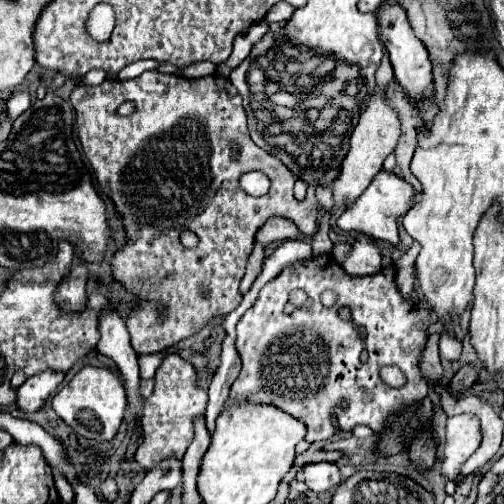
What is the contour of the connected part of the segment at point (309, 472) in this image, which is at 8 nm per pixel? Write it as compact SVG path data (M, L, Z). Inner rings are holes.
M310 462L302 468L304 472L304 482L310 490L314 492L324 492L330 488L336 488L342 478L340 478L340 470L336 464L328 464L328 462Z

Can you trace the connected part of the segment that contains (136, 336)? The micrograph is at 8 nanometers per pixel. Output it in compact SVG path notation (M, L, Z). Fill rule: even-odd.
M144 72L132 80L106 78L100 86L76 86L70 94L70 104L76 112L78 138L96 174L96 184L114 202L116 214L122 218L126 230L126 246L114 252L110 266L112 278L136 298L136 306L126 314L126 326L132 336L132 348L138 354L154 354L170 348L200 332L212 318L226 316L240 304L242 294L238 294L238 286L254 248L254 234L268 218L288 218L302 234L314 236L320 208L314 196L314 186L308 186L304 202L294 198L292 188L296 176L276 156L252 142L240 94L228 78L210 74L192 80L160 72ZM122 102L134 104L130 116L116 114L116 108ZM230 142L240 142L242 146L238 160L232 160L230 156ZM250 170L268 174L272 182L268 194L254 198L240 188L240 176ZM184 230L198 236L200 242L196 248L182 246L180 234ZM202 286L210 288L210 296L200 296L198 290ZM160 310L166 310L164 320L158 318Z

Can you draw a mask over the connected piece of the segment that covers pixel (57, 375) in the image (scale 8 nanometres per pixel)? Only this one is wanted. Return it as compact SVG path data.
M50 370L30 376L18 388L16 406L24 412L38 412L46 404L48 396L52 396L58 390L58 384L62 384L64 376L66 376L66 372L50 372Z

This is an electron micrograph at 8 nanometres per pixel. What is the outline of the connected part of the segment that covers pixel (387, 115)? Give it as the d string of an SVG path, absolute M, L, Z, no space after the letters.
M376 90L374 96L370 98L366 110L360 114L360 122L354 128L352 138L350 138L350 152L346 154L346 158L342 162L338 180L334 180L334 184L332 184L334 202L352 204L368 188L368 184L374 180L374 176L382 170L382 162L396 148L398 138L400 138L398 112L390 106L386 94Z

